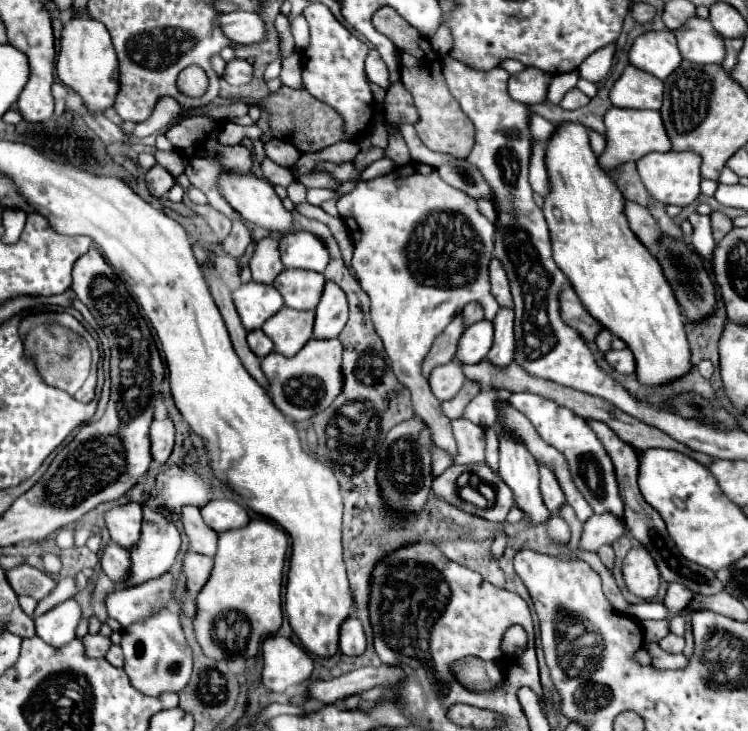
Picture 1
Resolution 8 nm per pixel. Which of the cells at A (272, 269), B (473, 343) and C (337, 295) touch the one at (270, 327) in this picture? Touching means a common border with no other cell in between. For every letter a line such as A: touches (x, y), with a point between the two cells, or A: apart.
A: apart
B: apart
C: touches (313, 323)

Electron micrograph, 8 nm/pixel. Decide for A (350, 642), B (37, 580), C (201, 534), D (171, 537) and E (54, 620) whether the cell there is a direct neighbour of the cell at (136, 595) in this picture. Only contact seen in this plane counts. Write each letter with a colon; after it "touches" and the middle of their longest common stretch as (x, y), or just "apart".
A: apart
B: apart
C: apart
D: touches (145, 581)
E: apart

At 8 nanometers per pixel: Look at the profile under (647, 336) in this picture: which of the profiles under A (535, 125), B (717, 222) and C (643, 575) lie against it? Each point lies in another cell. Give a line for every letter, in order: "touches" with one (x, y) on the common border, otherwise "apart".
A: touches (552, 134)
B: apart
C: apart

